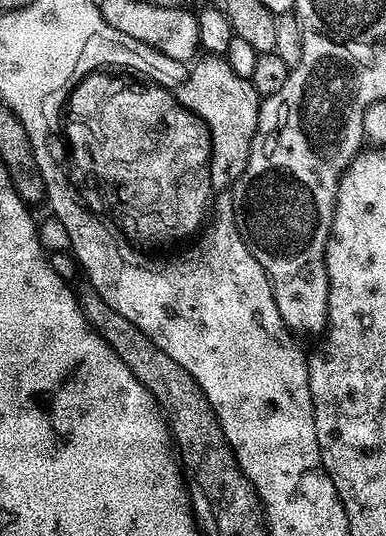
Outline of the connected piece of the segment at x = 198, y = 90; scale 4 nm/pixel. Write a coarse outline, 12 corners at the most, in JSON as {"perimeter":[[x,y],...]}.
{"perimeter":[[206,55],[176,94],[210,130],[211,188],[248,165],[260,97]]}

